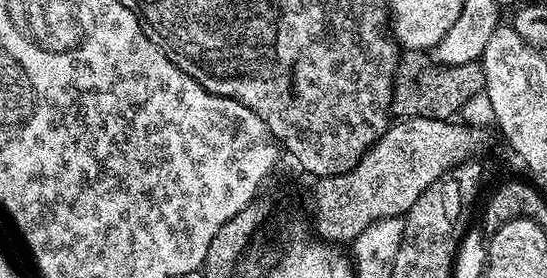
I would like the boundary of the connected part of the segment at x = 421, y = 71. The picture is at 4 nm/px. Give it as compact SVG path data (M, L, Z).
M408 50L400 57L395 67L393 87L393 110L400 119L409 117L431 117L454 119L464 104L483 90L483 67L479 62L460 66L433 64L426 53Z

